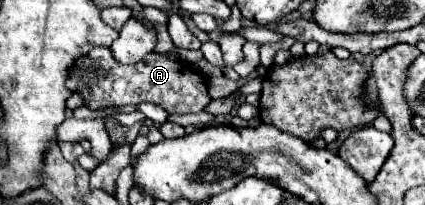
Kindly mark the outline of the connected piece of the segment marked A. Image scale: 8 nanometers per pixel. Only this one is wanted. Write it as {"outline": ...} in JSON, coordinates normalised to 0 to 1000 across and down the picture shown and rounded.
{"outline":[[[224,229],[209,268],[186,278],[172,317],[158,424],[200,483],[209,532],[247,532],[261,512],[322,512],[355,493],[379,512],[393,551],[468,551],[492,512],[482,366],[449,307],[407,288],[398,259],[351,259],[336,298],[313,317],[280,307],[256,229]]]}

